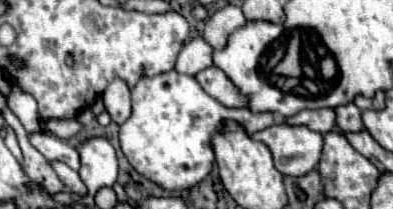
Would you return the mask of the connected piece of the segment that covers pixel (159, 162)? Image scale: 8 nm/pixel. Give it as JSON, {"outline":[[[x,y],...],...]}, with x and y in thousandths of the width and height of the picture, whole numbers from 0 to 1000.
{"outline":[[[433,335],[417,354],[361,373],[336,431],[336,555],[305,603],[305,708],[356,842],[377,852],[382,871],[402,880],[417,909],[478,909],[509,880],[539,823],[539,794],[545,794],[539,660],[545,641],[570,622],[575,574],[606,584],[611,603],[621,603],[626,641],[646,641],[667,612],[692,603],[702,584],[702,555],[687,536],[641,545],[631,517],[575,517],[555,498],[539,459],[529,459],[509,421],[494,364],[453,354],[448,335]]]}

